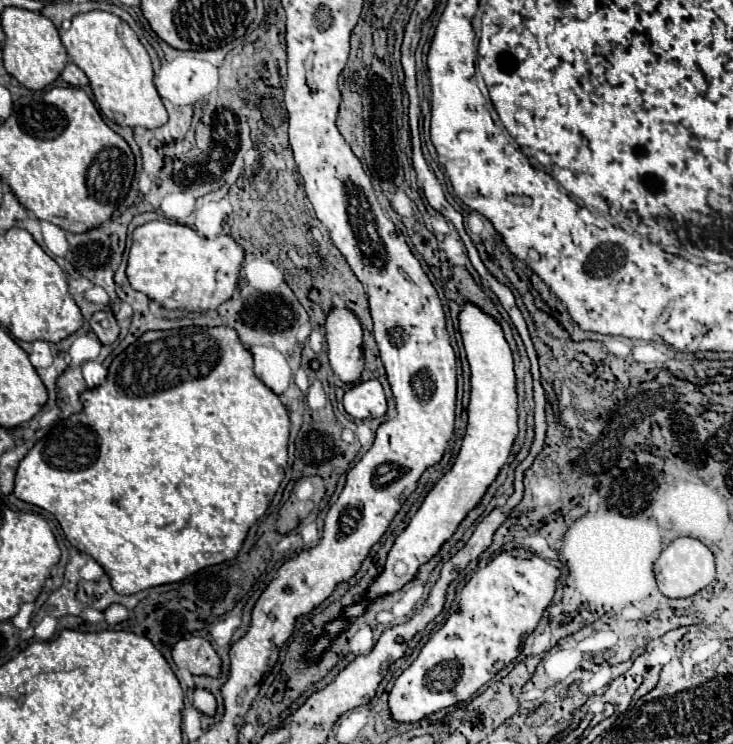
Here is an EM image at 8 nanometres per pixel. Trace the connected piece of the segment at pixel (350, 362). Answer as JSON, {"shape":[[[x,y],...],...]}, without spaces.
{"shape":[[[331,306],[325,322],[327,354],[333,372],[347,384],[357,382],[363,372],[363,330],[353,310]]]}

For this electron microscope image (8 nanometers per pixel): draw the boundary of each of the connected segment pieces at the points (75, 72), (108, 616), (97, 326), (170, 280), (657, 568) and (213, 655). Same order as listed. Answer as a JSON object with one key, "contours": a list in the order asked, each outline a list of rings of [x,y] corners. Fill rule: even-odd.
{"contours":[[[[67,64],[65,70],[61,72],[61,78],[63,78],[67,84],[71,84],[71,86],[87,86],[87,84],[89,84],[85,72],[79,70],[75,64]]],[[[111,604],[103,614],[105,614],[105,620],[109,624],[119,624],[119,622],[129,618],[129,610],[125,606],[121,606],[121,604]]],[[[95,312],[89,324],[97,334],[97,338],[101,340],[101,344],[113,344],[119,336],[119,326],[115,322],[113,312]]],[[[153,220],[137,226],[133,232],[127,278],[135,290],[159,302],[165,310],[205,312],[217,310],[219,304],[233,296],[243,260],[245,250],[231,236],[217,236],[209,240],[189,226]]],[[[677,538],[669,548],[661,552],[653,566],[653,572],[661,594],[665,594],[667,598],[687,598],[711,584],[711,580],[715,578],[715,562],[711,550],[703,542],[695,538]]],[[[185,636],[173,646],[173,662],[193,676],[221,676],[221,656],[213,650],[209,640],[199,636]]]]}

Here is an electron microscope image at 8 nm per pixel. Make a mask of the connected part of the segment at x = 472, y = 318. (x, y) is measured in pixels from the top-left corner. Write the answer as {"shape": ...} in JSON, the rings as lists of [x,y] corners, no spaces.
{"shape":[[[465,302],[459,312],[459,332],[471,368],[471,396],[467,408],[469,422],[455,464],[437,484],[433,484],[433,488],[427,492],[423,504],[419,506],[411,522],[395,538],[383,570],[375,576],[375,580],[365,590],[361,600],[345,606],[339,612],[339,616],[335,616],[323,626],[321,636],[317,636],[315,642],[303,654],[303,660],[309,664],[315,664],[323,658],[323,654],[333,646],[337,636],[345,632],[349,618],[363,616],[367,612],[369,602],[373,602],[379,596],[397,592],[417,576],[419,568],[439,552],[439,548],[455,534],[461,520],[481,502],[489,484],[497,478],[501,466],[509,458],[513,440],[517,436],[517,392],[511,348],[503,336],[499,322],[491,314],[485,314],[473,302]]]}

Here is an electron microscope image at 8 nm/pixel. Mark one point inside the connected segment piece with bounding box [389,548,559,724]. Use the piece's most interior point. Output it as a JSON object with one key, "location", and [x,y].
{"location":[502,603]}

